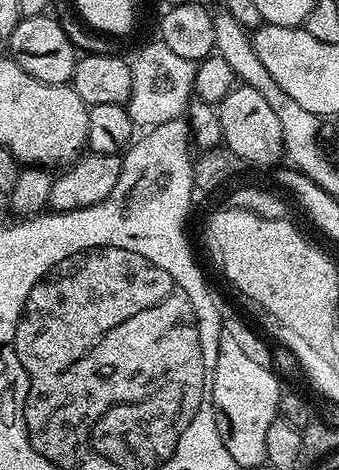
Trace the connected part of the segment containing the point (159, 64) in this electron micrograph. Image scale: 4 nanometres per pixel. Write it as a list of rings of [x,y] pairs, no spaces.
[[[153,39],[150,45],[145,45],[137,53],[137,58],[131,61],[131,95],[127,102],[127,108],[134,126],[148,131],[157,125],[168,121],[178,120],[186,112],[187,106],[194,96],[193,80],[197,74],[197,65],[187,59],[175,55],[175,51],[167,51],[167,47],[159,39]]]

